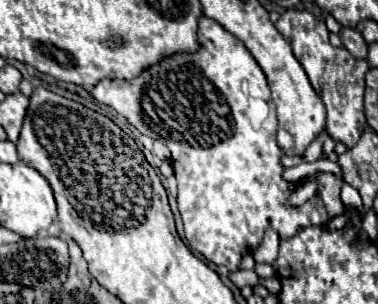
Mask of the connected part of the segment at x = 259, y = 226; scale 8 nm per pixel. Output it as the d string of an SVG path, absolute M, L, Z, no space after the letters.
M200 18L198 36L200 50L196 54L164 58L134 80L102 80L90 94L122 114L140 134L162 140L170 148L174 176L178 180L178 210L190 248L216 266L224 264L230 272L236 272L240 270L242 258L262 244L266 230L272 228L280 234L280 240L288 240L310 224L324 226L330 218L320 196L312 196L296 208L288 206L288 198L300 182L284 180L284 152L276 142L276 110L258 62L236 36L210 18Z

